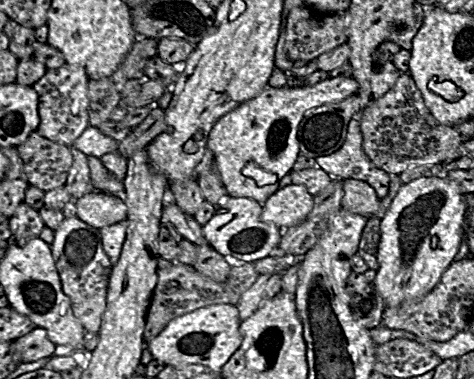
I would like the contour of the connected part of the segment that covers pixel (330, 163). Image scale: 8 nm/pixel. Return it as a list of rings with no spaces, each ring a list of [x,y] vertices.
[[[358,117],[349,121],[342,146],[332,154],[315,158],[315,161],[332,180],[354,178],[369,184],[379,199],[388,194],[390,175],[376,167],[364,152]]]

